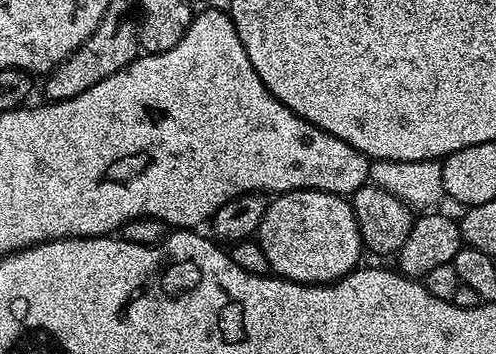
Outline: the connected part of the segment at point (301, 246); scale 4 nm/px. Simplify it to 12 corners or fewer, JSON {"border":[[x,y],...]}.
{"border":[[271,198],[256,242],[271,272],[334,283],[364,255],[351,200]]}

